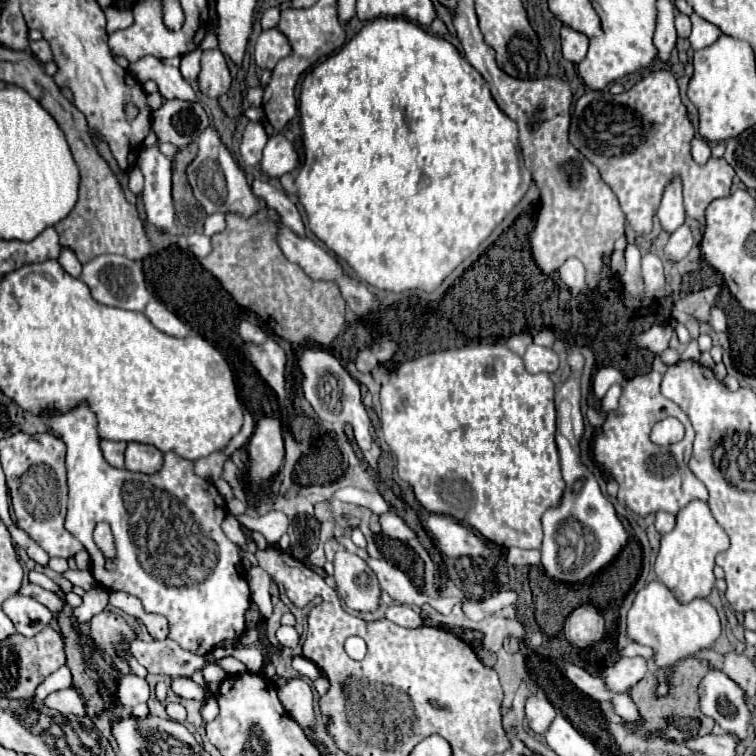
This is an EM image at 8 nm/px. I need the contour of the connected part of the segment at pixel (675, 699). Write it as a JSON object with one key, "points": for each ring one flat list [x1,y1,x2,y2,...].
{"points":[[686,658,686,660,678,662,674,668,666,670,666,678,670,682,670,692,666,696,656,694,656,686,658,686,656,674,648,674,644,680,640,680,630,690,630,696,636,702,636,706,640,708,644,720,646,720,646,726,642,726,642,730,646,734,658,734,660,732,664,738,670,738,670,740,676,740,676,742,682,742,682,740,688,740,688,738,694,738,694,736,710,734,712,728,714,728,714,720,704,716,698,710,698,692,696,692,698,682,708,672,708,668,710,666,706,662,696,660,696,658]]}

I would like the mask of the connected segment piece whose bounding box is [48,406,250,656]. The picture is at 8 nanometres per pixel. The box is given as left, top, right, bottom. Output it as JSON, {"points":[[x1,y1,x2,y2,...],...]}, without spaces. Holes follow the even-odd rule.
{"points":[[78,406,76,410,64,414,64,416,56,416,56,414,48,414,48,420,50,420,50,426,52,430,64,440,68,452,66,452,66,468,68,468,68,506,67,515,65,519,65,528,76,536,84,546,86,550,90,552,92,556,92,576,96,578,96,582,100,586,104,586,106,590,122,590,126,594,132,594,136,596,142,606,144,606,144,612,154,612,154,614,164,614,168,618,168,624,170,624,170,632,168,632,168,638,176,640,184,650,190,650,198,656,206,656,210,650,214,650,218,644,226,642,226,640,236,640,242,636,244,632,244,626,246,626,246,610,250,608,250,588,248,588,248,582,246,582,246,576,244,576,244,568,242,568,242,558,240,558,240,552,238,552,238,546,234,542,230,542,226,538,226,534,222,532,222,520,226,518,226,502,224,498,220,496,220,492,216,490,216,486,210,482,210,480,202,480,200,476,194,476,194,462,192,460,186,460,174,452,166,452,164,454,164,466,158,474,152,474,152,476,146,476,146,474,134,474,130,470,118,470,118,468,112,468,104,456,102,456,102,450,100,450,100,438,98,438,98,430,96,430,96,416,90,412,88,406],[98,522,108,522,110,528,112,528,112,536,114,536,114,546,116,546,116,568,110,572,104,568,104,558,102,558,102,550,96,546,96,542,92,540,92,532,96,528],[144,564,150,564,150,566,156,566,156,574,150,574,144,570]]}

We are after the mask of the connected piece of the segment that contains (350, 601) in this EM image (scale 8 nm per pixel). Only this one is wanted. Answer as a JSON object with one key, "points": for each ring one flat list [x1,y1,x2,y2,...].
{"points":[[340,550,334,558,334,580,348,608,374,612,380,604,380,584,372,568,356,554]]}

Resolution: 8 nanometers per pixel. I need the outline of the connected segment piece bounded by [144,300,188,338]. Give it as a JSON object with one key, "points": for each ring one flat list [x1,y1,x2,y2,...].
{"points":[[152,300,152,302,146,306,144,314,146,314,148,320,150,320,158,330,162,330,164,334,176,336,176,338,186,338,186,336,188,336,188,328,184,326,184,322,182,322,174,312,170,312,162,302]]}

